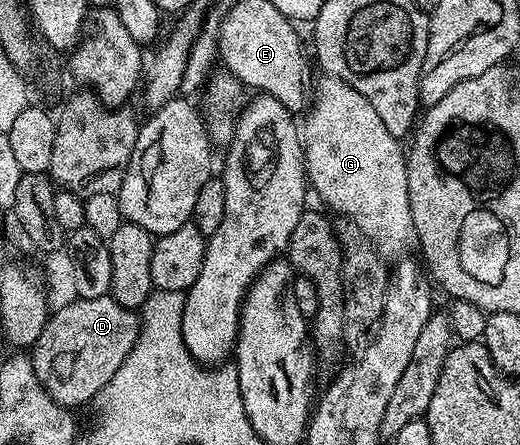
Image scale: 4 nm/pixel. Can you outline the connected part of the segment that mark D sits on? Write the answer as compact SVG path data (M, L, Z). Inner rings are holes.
M112 295L102 298L72 298L69 304L53 311L46 330L30 349L30 359L38 382L64 408L77 410L91 405L94 394L114 378L118 366L126 362L126 354L140 333L140 318L133 309L122 306Z

